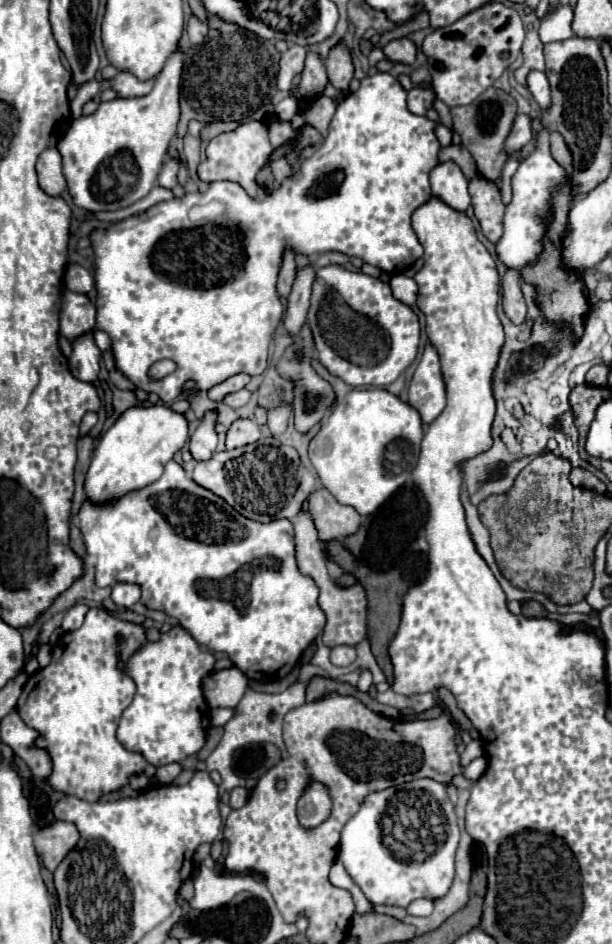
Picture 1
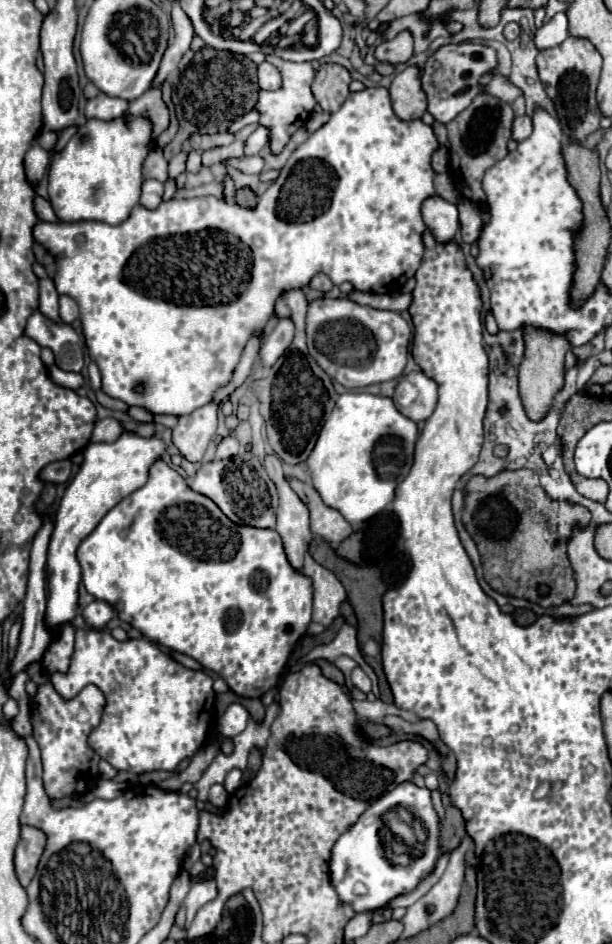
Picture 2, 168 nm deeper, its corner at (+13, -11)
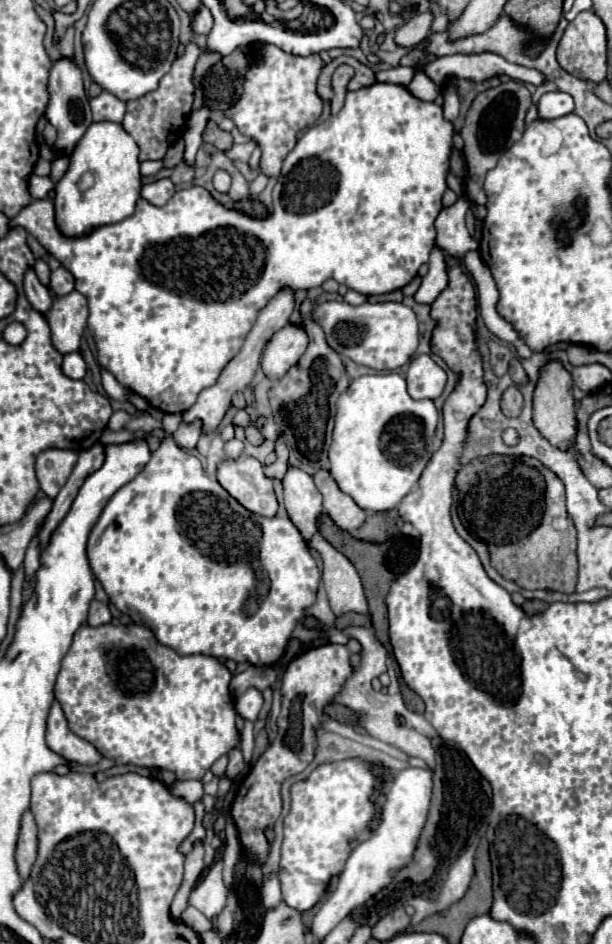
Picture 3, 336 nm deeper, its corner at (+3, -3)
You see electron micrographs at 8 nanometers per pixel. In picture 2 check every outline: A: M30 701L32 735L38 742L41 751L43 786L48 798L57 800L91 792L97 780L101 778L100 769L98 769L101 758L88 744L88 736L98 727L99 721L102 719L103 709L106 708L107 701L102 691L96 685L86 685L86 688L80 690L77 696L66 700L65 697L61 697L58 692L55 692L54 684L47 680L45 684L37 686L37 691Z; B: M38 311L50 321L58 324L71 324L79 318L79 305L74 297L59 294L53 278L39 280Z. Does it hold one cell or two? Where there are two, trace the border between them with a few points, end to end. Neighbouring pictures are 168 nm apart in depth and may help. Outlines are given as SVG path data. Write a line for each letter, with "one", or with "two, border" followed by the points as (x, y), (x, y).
A: one
B: two, border (59, 294), (58, 312), (63, 323)

